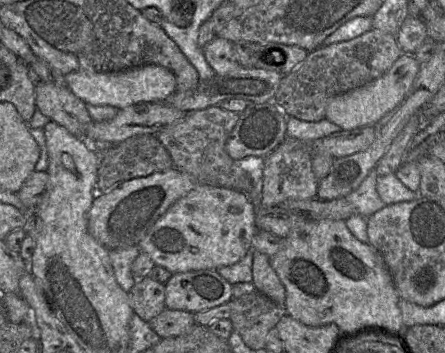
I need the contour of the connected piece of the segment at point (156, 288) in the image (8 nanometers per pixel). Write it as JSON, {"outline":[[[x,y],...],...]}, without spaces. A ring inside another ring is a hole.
{"outline":[[[149,276],[137,280],[128,294],[134,313],[147,323],[166,308],[165,284]]]}

